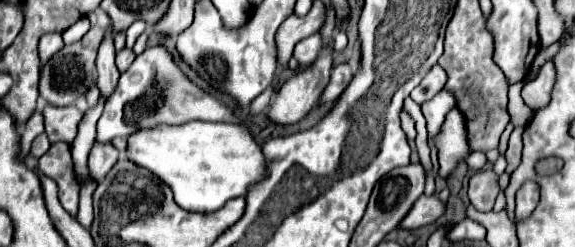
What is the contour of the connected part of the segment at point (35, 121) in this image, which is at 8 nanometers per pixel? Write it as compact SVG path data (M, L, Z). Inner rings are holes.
M41 108L35 110L35 114L29 118L29 122L21 128L21 142L19 142L19 152L21 158L25 158L29 154L29 148L31 148L31 142L37 138L37 134L41 134L45 128L43 128L43 116L41 116Z

